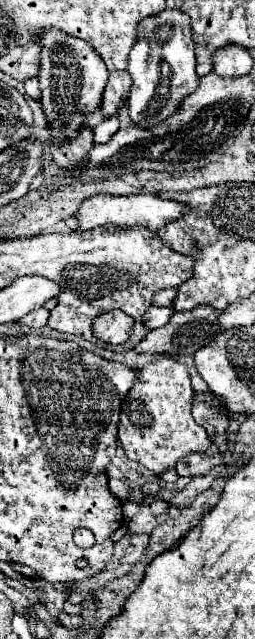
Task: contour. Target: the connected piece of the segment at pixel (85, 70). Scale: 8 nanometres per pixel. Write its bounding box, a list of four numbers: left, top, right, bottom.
[39,28,109,140]

